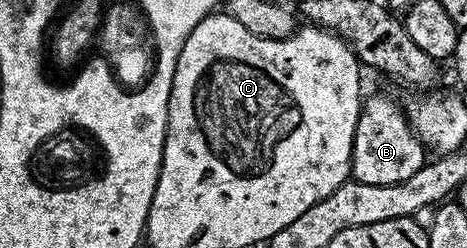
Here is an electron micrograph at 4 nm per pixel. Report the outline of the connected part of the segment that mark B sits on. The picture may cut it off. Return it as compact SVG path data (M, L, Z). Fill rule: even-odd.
M372 95L363 100L352 142L351 178L366 185L394 185L414 177L426 162L426 148L421 143L407 114L392 99Z

